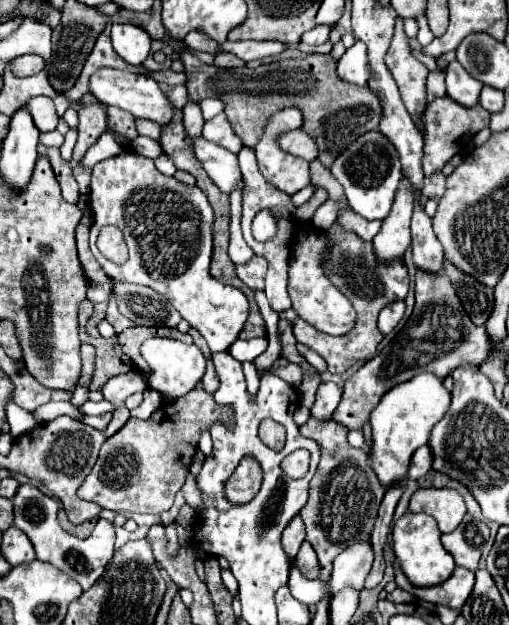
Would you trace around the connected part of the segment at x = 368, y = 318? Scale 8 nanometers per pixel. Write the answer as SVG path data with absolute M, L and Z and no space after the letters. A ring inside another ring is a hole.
M331 226L329 236L331 236L331 248L325 260L325 272L329 274L333 284L339 286L339 290L343 290L347 298L351 298L351 304L357 312L357 322L351 332L343 336L329 336L321 334L305 320L297 318L297 322L293 324L293 334L299 344L305 344L307 348L315 350L327 362L331 374L343 374L355 362L371 360L375 356L377 344L383 340L383 334L377 330L377 314L389 302L403 300L407 296L409 278L403 262L395 262L393 266L381 266L379 262L375 262L371 242L361 242L361 238L341 230L339 226Z

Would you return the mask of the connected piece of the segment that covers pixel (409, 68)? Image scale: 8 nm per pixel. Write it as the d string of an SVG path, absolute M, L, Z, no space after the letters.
M397 16L397 20L395 20L395 34L393 34L389 52L385 56L385 64L391 70L397 86L399 86L401 98L403 98L409 114L413 116L415 124L421 126L419 118L421 118L421 112L427 104L427 98L425 98L427 68L411 54L409 38L403 30L401 16Z

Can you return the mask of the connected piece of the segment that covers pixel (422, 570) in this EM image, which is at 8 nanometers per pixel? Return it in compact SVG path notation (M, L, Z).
M407 512L393 526L393 550L395 550L395 556L399 560L399 566L401 566L403 574L407 576L407 580L417 588L437 586L437 584L445 582L455 570L453 556L441 546L439 536L441 536L441 532L437 528L437 522L429 514Z

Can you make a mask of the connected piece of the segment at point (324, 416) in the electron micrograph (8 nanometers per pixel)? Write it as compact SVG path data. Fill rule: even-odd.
M321 382L317 390L317 400L311 408L311 414L319 420L329 420L341 400L341 388L335 382Z

